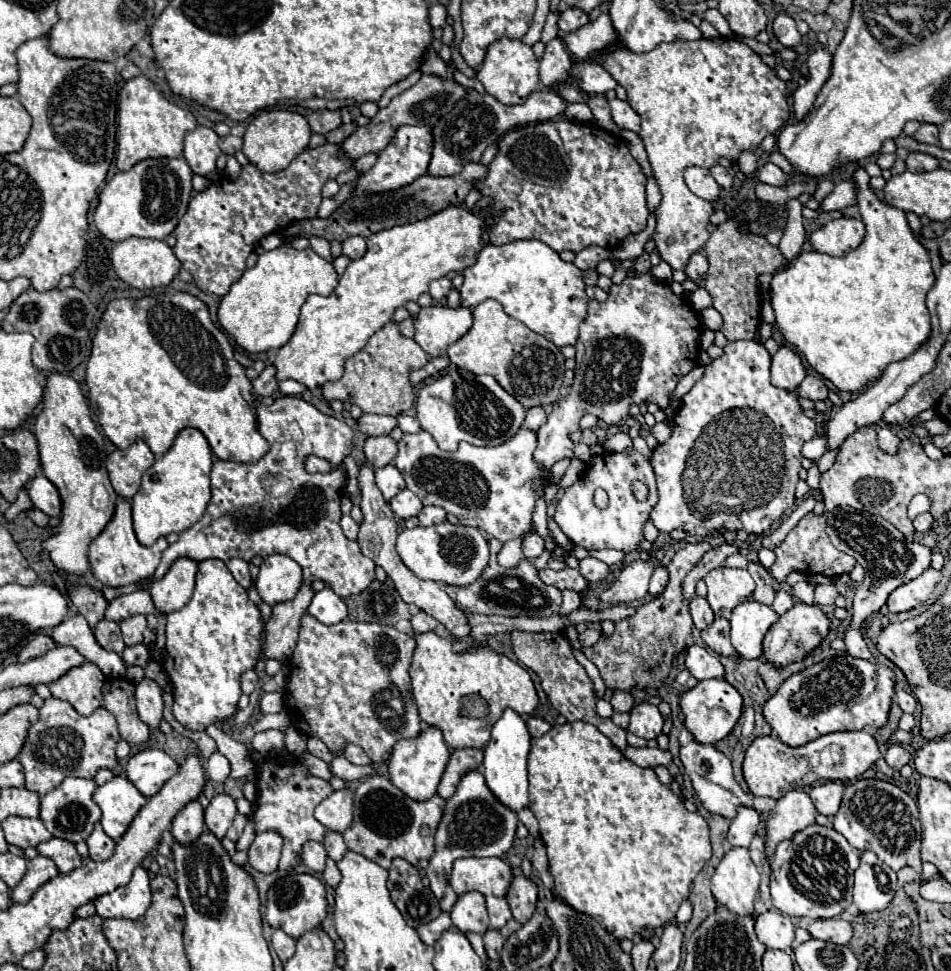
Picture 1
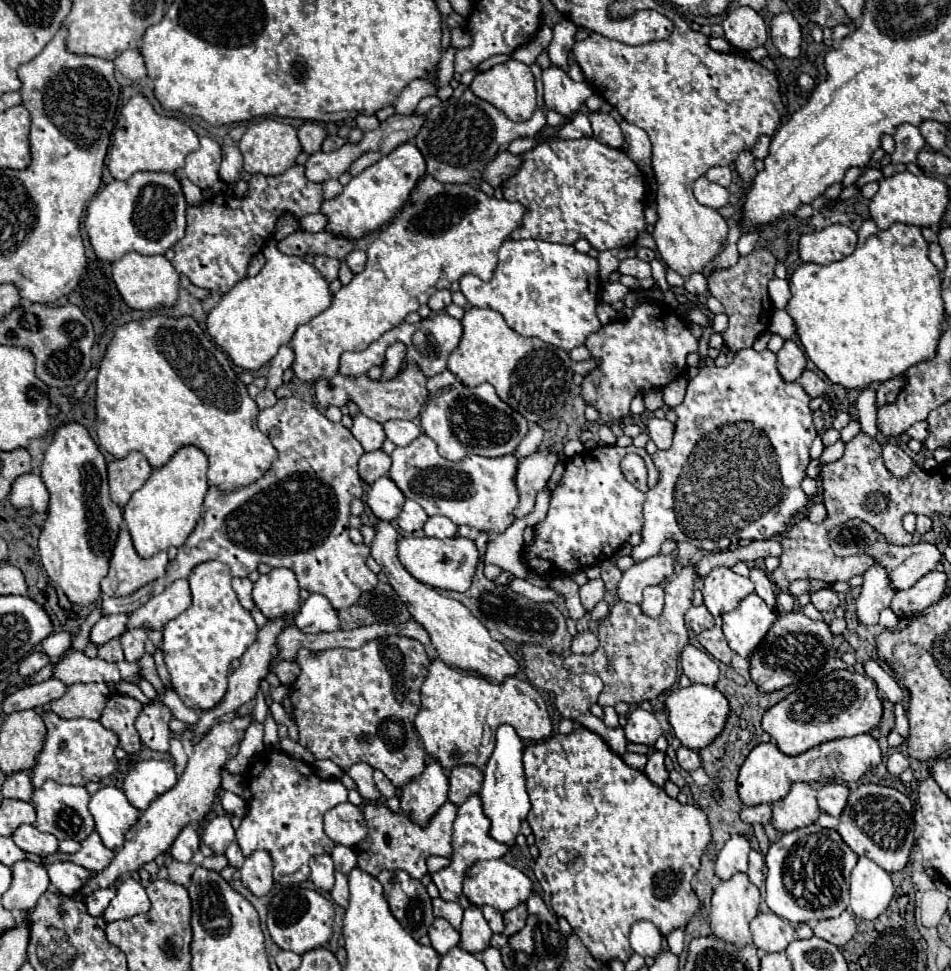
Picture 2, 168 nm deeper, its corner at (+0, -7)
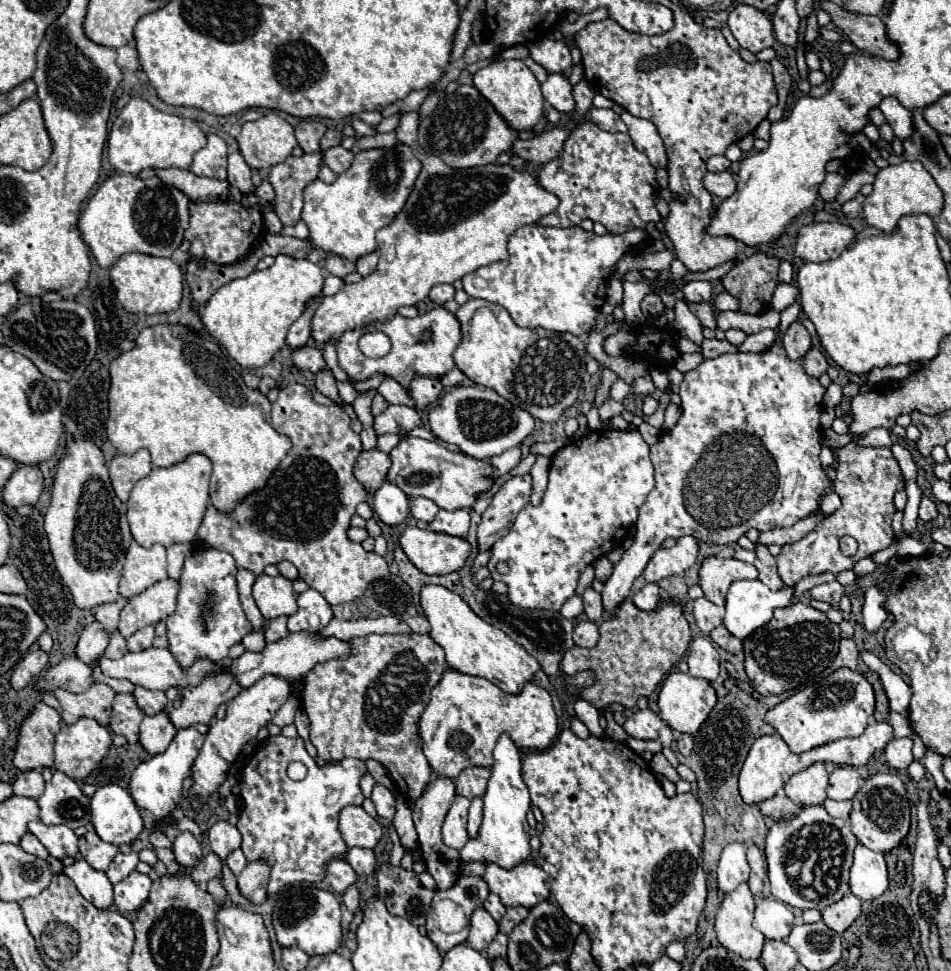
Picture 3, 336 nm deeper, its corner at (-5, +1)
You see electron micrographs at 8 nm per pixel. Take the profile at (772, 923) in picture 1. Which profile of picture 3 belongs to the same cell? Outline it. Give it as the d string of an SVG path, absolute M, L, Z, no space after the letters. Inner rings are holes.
M761 898L755 906L753 926L765 934L769 940L783 940L793 928L791 908L775 898Z

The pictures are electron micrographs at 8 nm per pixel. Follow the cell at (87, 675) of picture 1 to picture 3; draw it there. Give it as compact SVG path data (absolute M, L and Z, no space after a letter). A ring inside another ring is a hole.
M97 682L83 694L73 694L63 688L55 688L53 694L61 702L61 716L65 724L75 724L79 718L93 718L101 726L109 726L111 704L115 698L111 686Z

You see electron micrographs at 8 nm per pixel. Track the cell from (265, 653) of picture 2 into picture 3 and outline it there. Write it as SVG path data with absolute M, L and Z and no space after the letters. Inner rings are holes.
M219 674L219 676L207 676L207 680L203 680L199 686L195 688L185 688L183 690L183 702L175 708L167 708L167 716L171 720L171 724L175 728L189 728L193 724L209 724L217 712L217 708L221 704L231 702L243 688L239 688L239 684L235 684L235 680L231 680L231 676L227 674Z

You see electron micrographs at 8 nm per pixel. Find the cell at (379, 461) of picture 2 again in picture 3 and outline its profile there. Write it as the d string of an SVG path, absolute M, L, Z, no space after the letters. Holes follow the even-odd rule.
M377 448L361 452L355 462L355 478L361 482L361 486L367 492L375 492L387 478L387 468L391 466L391 460L385 452L379 452Z

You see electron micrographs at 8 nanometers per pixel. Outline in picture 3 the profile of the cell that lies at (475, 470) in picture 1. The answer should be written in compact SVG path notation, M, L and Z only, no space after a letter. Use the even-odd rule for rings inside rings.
M407 438L401 440L391 452L391 468L387 472L387 480L391 484L397 484L409 498L423 496L433 500L439 508L455 510L473 508L477 500L477 492L489 490L493 484L493 468L487 464L487 460L477 460L465 454L449 452L441 442L435 440L423 440L423 438Z

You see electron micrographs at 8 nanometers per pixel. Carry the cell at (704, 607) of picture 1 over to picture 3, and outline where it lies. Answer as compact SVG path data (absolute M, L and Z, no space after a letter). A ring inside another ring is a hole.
M697 598L697 600L695 600L693 614L695 614L697 626L701 628L701 632L703 632L703 634L709 634L713 628L717 628L717 626L723 622L725 608L709 602L707 598Z

